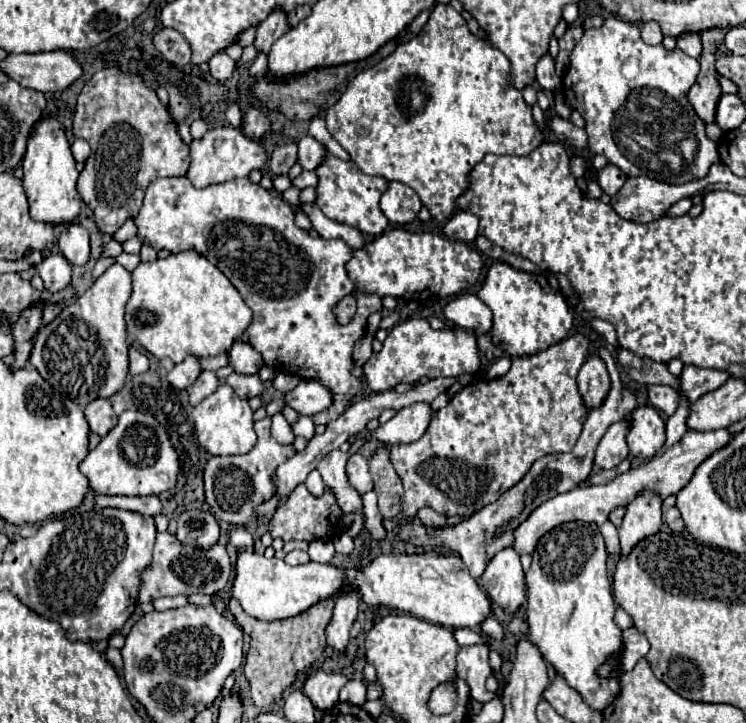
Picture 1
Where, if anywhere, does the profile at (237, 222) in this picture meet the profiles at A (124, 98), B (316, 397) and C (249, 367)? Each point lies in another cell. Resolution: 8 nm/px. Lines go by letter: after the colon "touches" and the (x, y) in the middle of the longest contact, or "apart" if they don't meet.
A: touches (147, 188)
B: touches (326, 388)
C: touches (255, 350)

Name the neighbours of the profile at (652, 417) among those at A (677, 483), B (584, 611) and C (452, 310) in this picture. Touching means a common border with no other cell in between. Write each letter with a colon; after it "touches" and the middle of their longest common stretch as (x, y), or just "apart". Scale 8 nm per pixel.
A: touches (654, 455)
B: apart
C: apart

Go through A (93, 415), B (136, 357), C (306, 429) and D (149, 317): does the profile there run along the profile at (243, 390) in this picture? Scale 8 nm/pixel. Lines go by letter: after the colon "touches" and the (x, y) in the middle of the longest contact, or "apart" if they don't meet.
A: apart
B: apart
C: apart
D: apart

